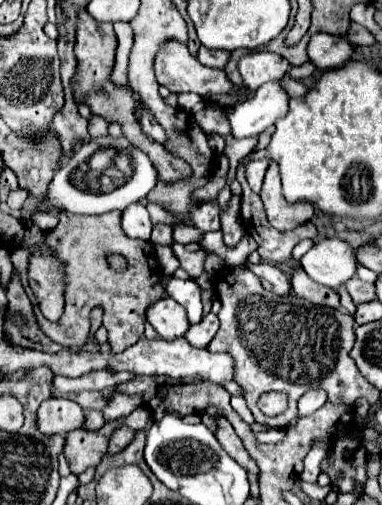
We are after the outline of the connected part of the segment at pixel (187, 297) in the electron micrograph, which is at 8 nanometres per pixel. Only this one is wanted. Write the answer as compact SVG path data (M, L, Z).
M171 276L167 284L167 296L177 300L185 310L191 324L201 322L203 306L201 306L201 288L191 278L183 280Z

